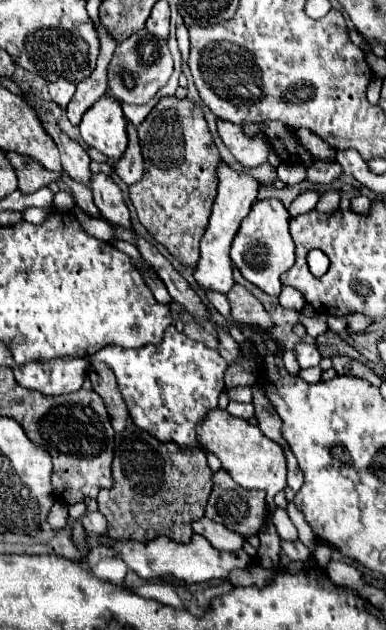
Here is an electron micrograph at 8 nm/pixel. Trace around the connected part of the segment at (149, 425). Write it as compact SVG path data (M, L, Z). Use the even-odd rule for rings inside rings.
M170 325L158 345L140 349L108 345L94 353L90 361L104 361L114 371L128 415L138 429L150 433L158 441L202 449L202 445L198 445L196 427L206 413L218 407L218 397L224 391L224 371L228 367L216 349L188 339Z

